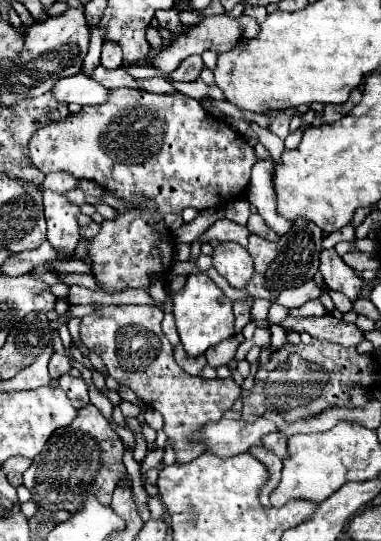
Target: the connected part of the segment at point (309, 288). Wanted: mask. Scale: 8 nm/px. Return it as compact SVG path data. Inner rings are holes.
M313 280L307 282L307 284L301 284L301 286L291 286L291 288L285 288L281 290L281 294L273 300L275 304L281 304L285 308L299 308L303 306L305 302L313 300L313 298L319 298L319 294L323 292L325 286L317 286Z

